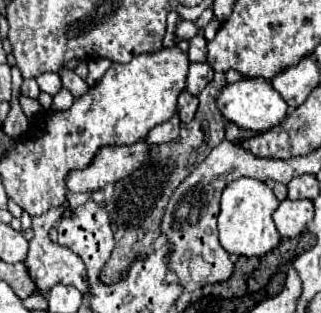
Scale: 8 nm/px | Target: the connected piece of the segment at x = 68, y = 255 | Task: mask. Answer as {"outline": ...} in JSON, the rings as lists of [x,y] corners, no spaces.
{"outline":[[[67,203],[61,205],[61,207],[57,207],[57,209],[51,209],[49,213],[41,215],[41,217],[33,217],[33,231],[35,231],[35,237],[29,241],[29,253],[27,253],[27,257],[25,257],[23,263],[25,263],[25,267],[27,267],[27,271],[29,271],[29,277],[33,279],[35,287],[37,287],[37,291],[39,291],[41,295],[47,293],[53,285],[59,285],[59,283],[63,283],[63,285],[73,285],[73,287],[77,287],[83,295],[87,295],[87,281],[85,281],[85,265],[83,265],[83,261],[81,261],[71,249],[61,247],[61,245],[57,245],[57,243],[53,243],[53,241],[49,239],[49,229],[61,219],[65,207],[67,207]]]}

